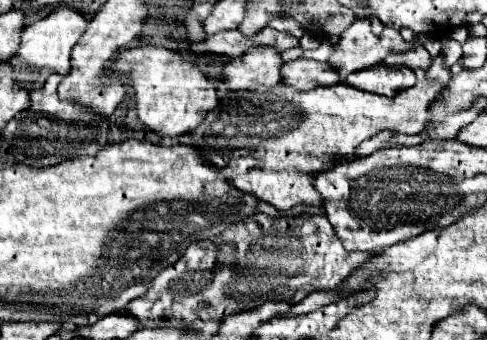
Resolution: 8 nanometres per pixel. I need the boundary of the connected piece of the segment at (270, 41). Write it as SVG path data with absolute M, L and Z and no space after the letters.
M265 27L259 31L259 45L267 45L267 47L273 47L279 53L283 53L285 49L299 47L299 39L291 33L283 33L283 31L275 31L275 29Z

